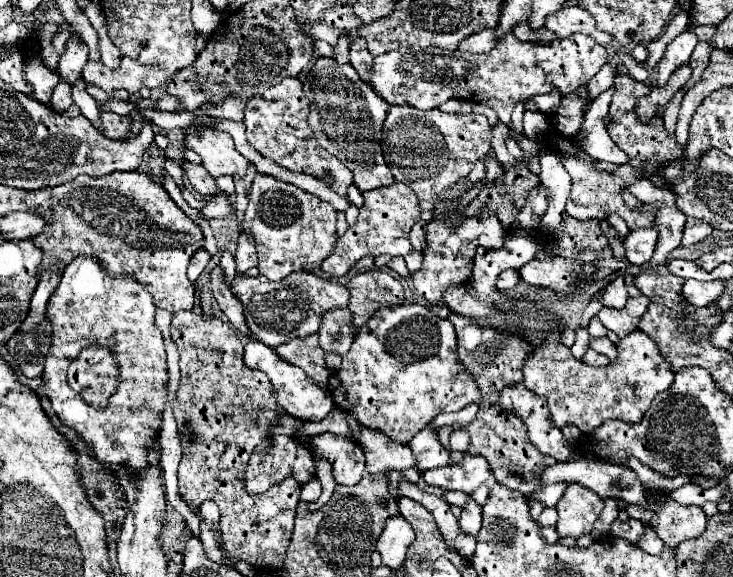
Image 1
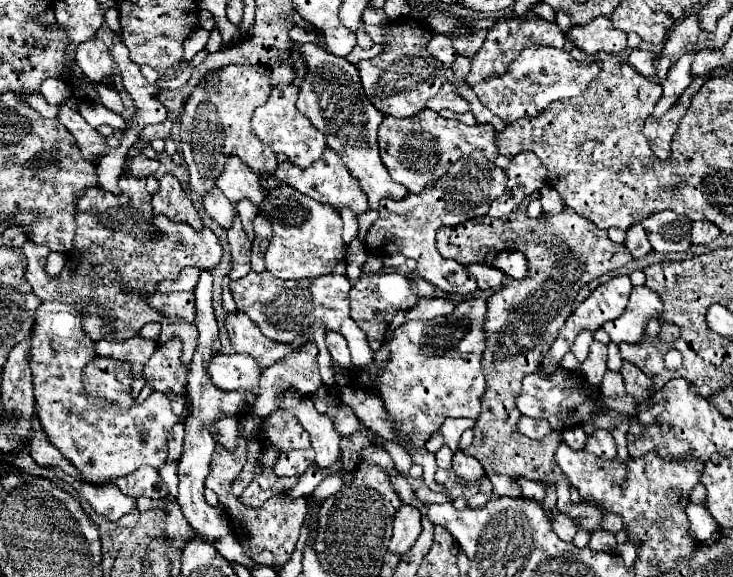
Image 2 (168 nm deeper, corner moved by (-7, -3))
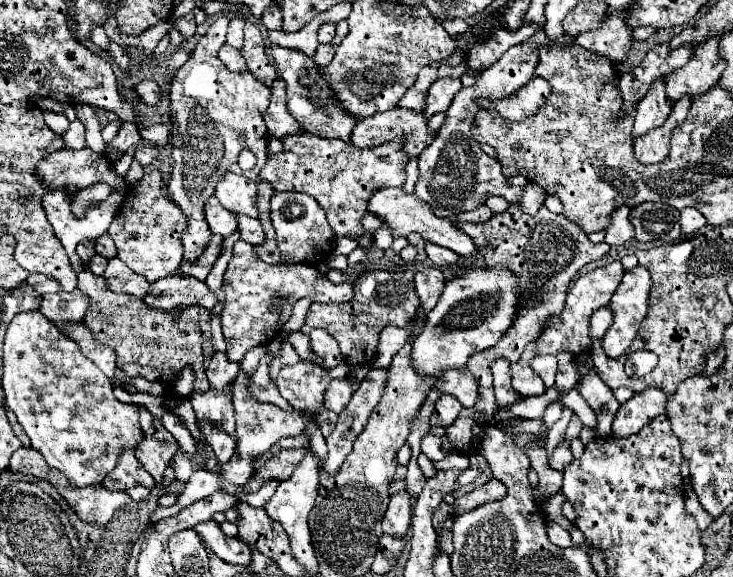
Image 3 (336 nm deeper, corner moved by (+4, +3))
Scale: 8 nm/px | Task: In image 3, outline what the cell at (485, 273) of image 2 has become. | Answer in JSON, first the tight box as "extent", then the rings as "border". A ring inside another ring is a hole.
{"extent":[425,243,459,267],"border":[[[427,243],[425,245],[425,253],[429,257],[429,261],[437,267],[453,267],[459,263],[459,255],[449,251],[449,249],[441,249],[439,245],[433,245],[433,243]]]}

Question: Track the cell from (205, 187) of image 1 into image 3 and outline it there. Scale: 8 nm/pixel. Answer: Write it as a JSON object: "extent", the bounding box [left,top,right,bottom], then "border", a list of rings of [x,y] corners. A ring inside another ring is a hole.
{"extent":[205,197,237,237],"border":[[[211,197],[205,205],[205,215],[207,215],[207,223],[211,227],[213,233],[227,237],[231,233],[237,231],[237,217],[229,211],[225,211],[221,207],[221,203],[217,201],[217,197]]]}

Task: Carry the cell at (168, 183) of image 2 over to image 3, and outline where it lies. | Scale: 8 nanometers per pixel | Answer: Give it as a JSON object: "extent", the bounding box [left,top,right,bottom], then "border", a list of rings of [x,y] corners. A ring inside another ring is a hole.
{"extent":[109,165,187,283],"border":[[[145,165],[143,167],[145,175],[141,181],[133,183],[125,191],[125,199],[109,227],[109,235],[115,241],[117,247],[117,257],[133,269],[133,273],[145,277],[149,283],[159,281],[163,277],[177,275],[177,269],[181,265],[181,255],[183,255],[183,245],[181,245],[181,233],[187,225],[181,209],[173,205],[165,197],[163,189],[163,179],[161,173],[157,171],[155,165]]]}

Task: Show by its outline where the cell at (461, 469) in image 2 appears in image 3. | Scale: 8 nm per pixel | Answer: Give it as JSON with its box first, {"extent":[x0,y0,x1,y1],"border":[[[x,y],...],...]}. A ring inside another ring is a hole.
{"extent":[421,435,451,461],"border":[[[425,435],[421,439],[421,453],[425,453],[431,461],[443,459],[451,451],[451,443],[447,437],[435,437],[435,435]]]}

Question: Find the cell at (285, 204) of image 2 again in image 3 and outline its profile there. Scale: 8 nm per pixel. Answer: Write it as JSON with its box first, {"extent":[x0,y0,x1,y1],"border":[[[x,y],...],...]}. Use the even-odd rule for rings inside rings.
{"extent":[271,191,333,267],"border":[[[277,191],[271,199],[271,221],[277,231],[279,251],[291,257],[295,263],[305,263],[315,267],[315,263],[323,263],[329,259],[333,245],[333,231],[329,229],[325,211],[317,205],[317,201],[313,201],[313,197],[297,191],[293,193]]]}

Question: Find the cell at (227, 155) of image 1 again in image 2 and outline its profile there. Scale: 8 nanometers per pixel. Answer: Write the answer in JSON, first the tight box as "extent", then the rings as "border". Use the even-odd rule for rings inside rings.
{"extent":[216,155,266,205],"border":[[[236,155],[224,165],[222,175],[216,179],[216,187],[234,203],[248,197],[258,205],[266,197],[266,189],[260,185],[258,175]]]}

